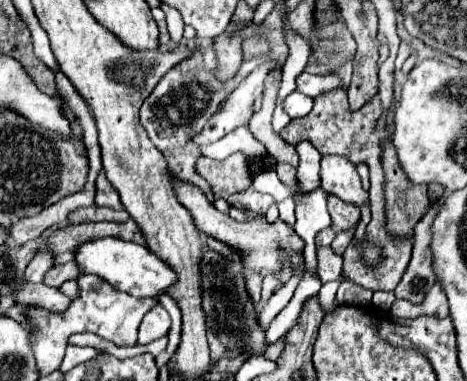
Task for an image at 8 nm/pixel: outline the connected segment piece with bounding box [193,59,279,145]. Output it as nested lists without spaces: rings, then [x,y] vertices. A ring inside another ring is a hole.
[[[275,59],[267,61],[265,65],[257,67],[247,79],[243,79],[241,85],[227,97],[223,107],[207,121],[203,131],[193,137],[193,141],[197,145],[209,145],[209,143],[215,143],[221,137],[225,137],[225,133],[229,133],[241,125],[247,125],[253,117],[253,103],[263,91],[263,81],[265,81],[267,73],[277,65],[279,65],[279,61],[275,61]]]

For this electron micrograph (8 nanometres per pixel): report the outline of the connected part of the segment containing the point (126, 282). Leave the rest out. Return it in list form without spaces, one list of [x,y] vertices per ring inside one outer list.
[[[101,237],[77,245],[75,263],[77,269],[81,269],[81,275],[97,275],[111,283],[115,289],[133,293],[135,297],[157,297],[177,279],[175,271],[167,263],[163,263],[155,253],[151,253],[145,245],[123,241],[119,237]]]

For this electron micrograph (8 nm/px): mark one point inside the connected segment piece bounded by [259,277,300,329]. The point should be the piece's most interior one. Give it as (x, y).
(281, 298)

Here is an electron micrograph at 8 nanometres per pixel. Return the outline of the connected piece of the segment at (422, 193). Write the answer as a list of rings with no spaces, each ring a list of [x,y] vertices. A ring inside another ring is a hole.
[[[387,143],[383,155],[385,173],[385,227],[391,237],[413,237],[413,227],[429,211],[425,185],[413,185],[399,167],[395,149]]]

